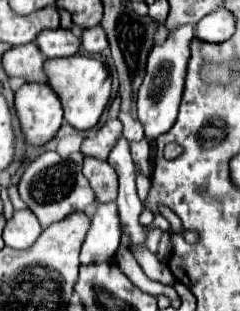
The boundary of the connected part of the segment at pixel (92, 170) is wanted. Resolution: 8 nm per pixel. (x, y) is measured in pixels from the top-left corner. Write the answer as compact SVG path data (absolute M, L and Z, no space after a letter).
M84 157L82 173L90 181L92 189L96 191L98 203L108 203L116 199L118 193L118 177L114 167L110 167L108 161L100 161L94 157Z

